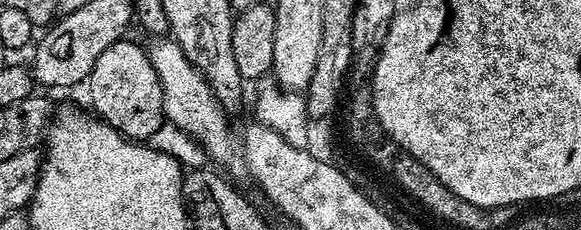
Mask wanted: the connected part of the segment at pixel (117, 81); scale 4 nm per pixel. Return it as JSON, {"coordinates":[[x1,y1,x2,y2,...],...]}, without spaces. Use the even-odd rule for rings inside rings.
{"coordinates":[[125,39,106,47,94,63,94,71,86,82,88,97,95,114,101,121,118,130,125,139,137,143,147,142,166,124,164,115,164,88,148,58,143,44,135,45]]}

